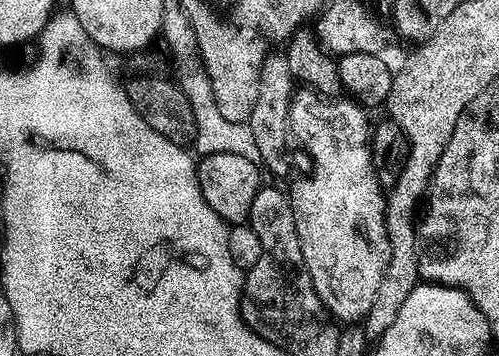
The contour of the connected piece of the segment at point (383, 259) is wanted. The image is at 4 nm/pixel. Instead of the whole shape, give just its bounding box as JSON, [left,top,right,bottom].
[287,87,391,323]

